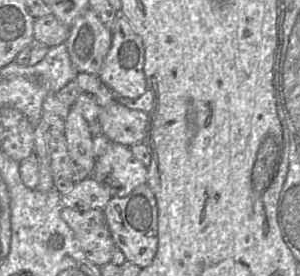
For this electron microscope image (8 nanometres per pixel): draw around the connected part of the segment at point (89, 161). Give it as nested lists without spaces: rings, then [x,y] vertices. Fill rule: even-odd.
[[[71,107],[65,121],[67,149],[72,160],[92,177],[95,156],[89,123],[76,107]]]

